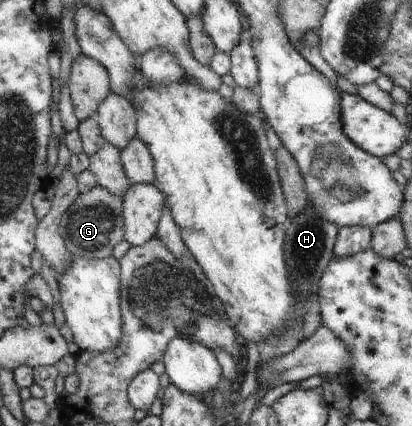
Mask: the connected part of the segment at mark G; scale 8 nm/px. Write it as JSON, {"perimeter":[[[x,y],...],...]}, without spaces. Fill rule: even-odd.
{"perimeter":[[[97,185],[93,190],[81,193],[75,204],[63,214],[60,231],[67,248],[76,256],[89,259],[106,259],[113,256],[115,248],[126,240],[126,221],[123,216],[123,197],[109,192],[107,188]]]}

